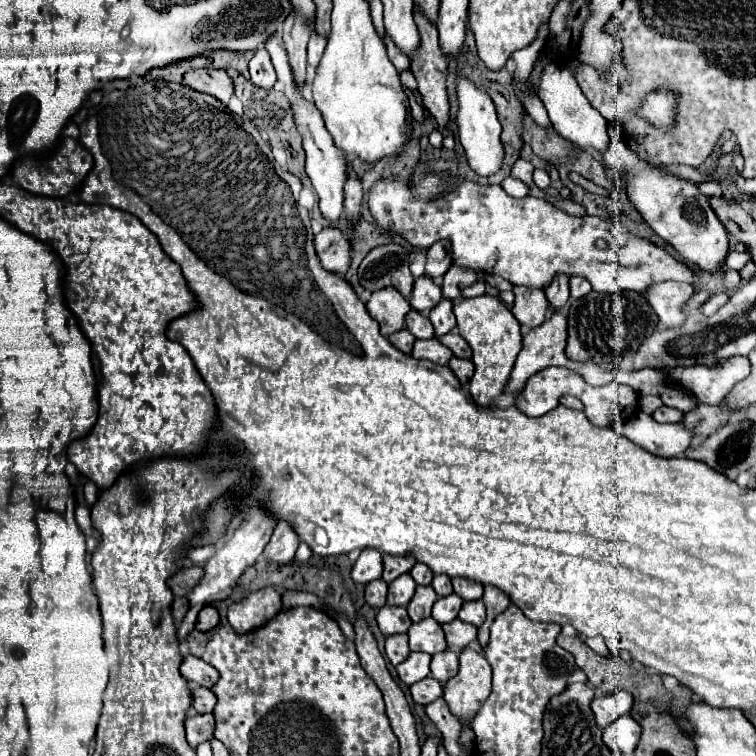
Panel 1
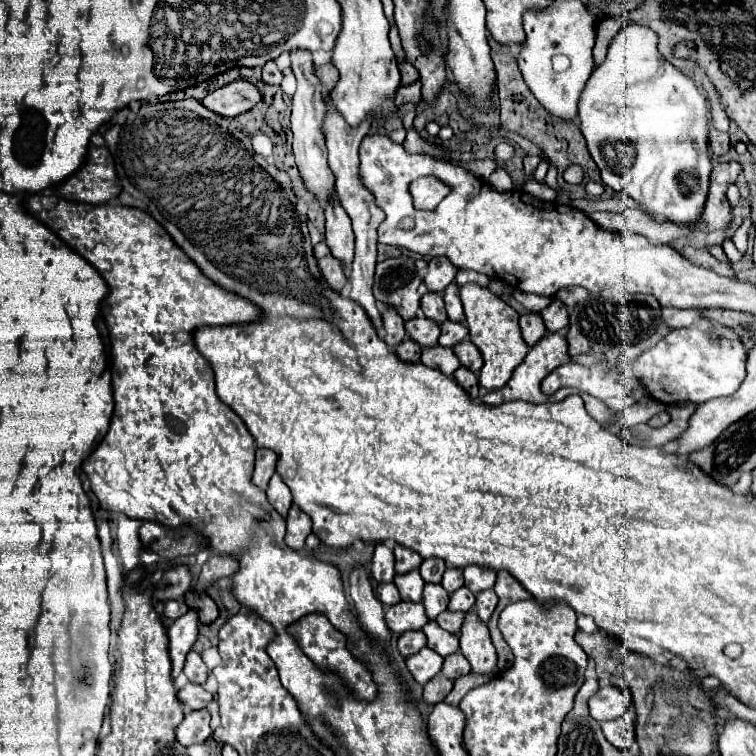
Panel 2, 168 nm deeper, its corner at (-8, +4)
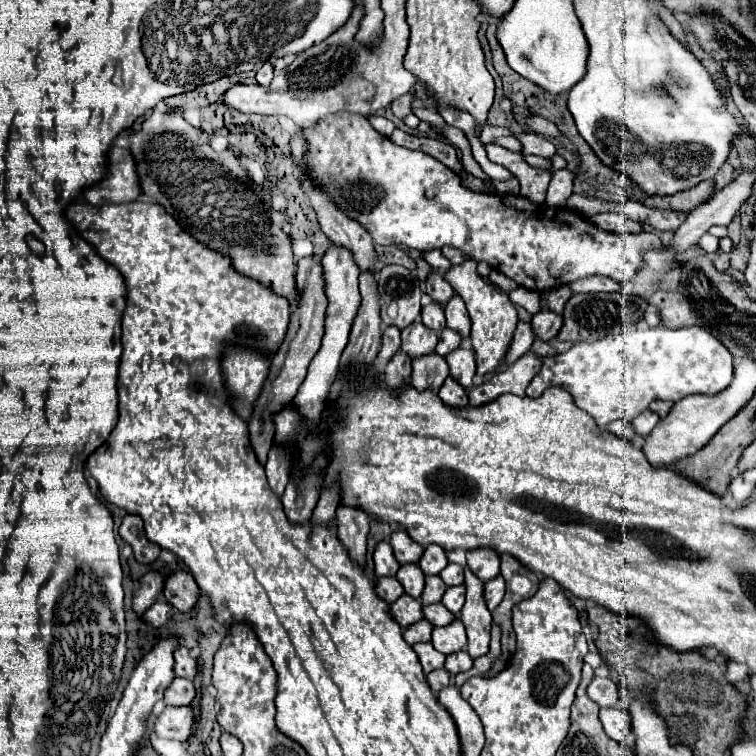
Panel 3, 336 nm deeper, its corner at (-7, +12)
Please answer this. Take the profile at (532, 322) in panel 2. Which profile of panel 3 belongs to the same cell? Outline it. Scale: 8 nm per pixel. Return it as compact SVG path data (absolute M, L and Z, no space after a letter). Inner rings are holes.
M520 322L514 332L514 340L510 344L506 364L514 364L522 354L526 354L534 342L534 330L530 330L530 322Z

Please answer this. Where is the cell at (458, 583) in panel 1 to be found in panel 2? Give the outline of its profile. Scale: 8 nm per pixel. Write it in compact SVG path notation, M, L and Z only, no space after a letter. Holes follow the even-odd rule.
M471 564L465 568L465 586L471 588L473 594L493 588L495 580L497 580L497 572L491 568L481 568L477 564Z

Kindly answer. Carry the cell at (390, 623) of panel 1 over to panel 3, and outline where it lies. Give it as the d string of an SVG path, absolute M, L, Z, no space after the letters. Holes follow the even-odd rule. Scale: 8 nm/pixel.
M402 594L394 604L390 604L390 616L402 626L402 628L408 628L410 624L422 620L422 602L412 598L412 596L406 596Z

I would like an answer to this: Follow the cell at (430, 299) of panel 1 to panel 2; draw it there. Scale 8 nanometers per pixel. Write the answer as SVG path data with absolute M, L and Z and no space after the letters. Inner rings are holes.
M427 292L423 298L421 298L421 310L423 314L437 322L437 324L443 324L447 320L447 312L445 312L445 304L443 304L443 298L441 296L435 296L435 292Z

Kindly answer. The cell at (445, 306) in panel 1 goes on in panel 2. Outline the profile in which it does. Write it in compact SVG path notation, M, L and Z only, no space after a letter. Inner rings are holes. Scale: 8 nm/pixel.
M447 320L447 322L441 324L441 338L439 338L439 344L445 346L445 348L453 348L455 344L463 342L465 336L467 336L465 324L455 324L455 322Z

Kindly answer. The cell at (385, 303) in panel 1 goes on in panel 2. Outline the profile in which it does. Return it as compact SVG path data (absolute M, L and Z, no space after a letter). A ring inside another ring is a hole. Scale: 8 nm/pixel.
M389 308L383 312L383 328L385 328L385 342L391 348L395 348L397 344L403 342L403 338L405 338L403 322L399 320L399 316L395 316L395 312L389 312Z

